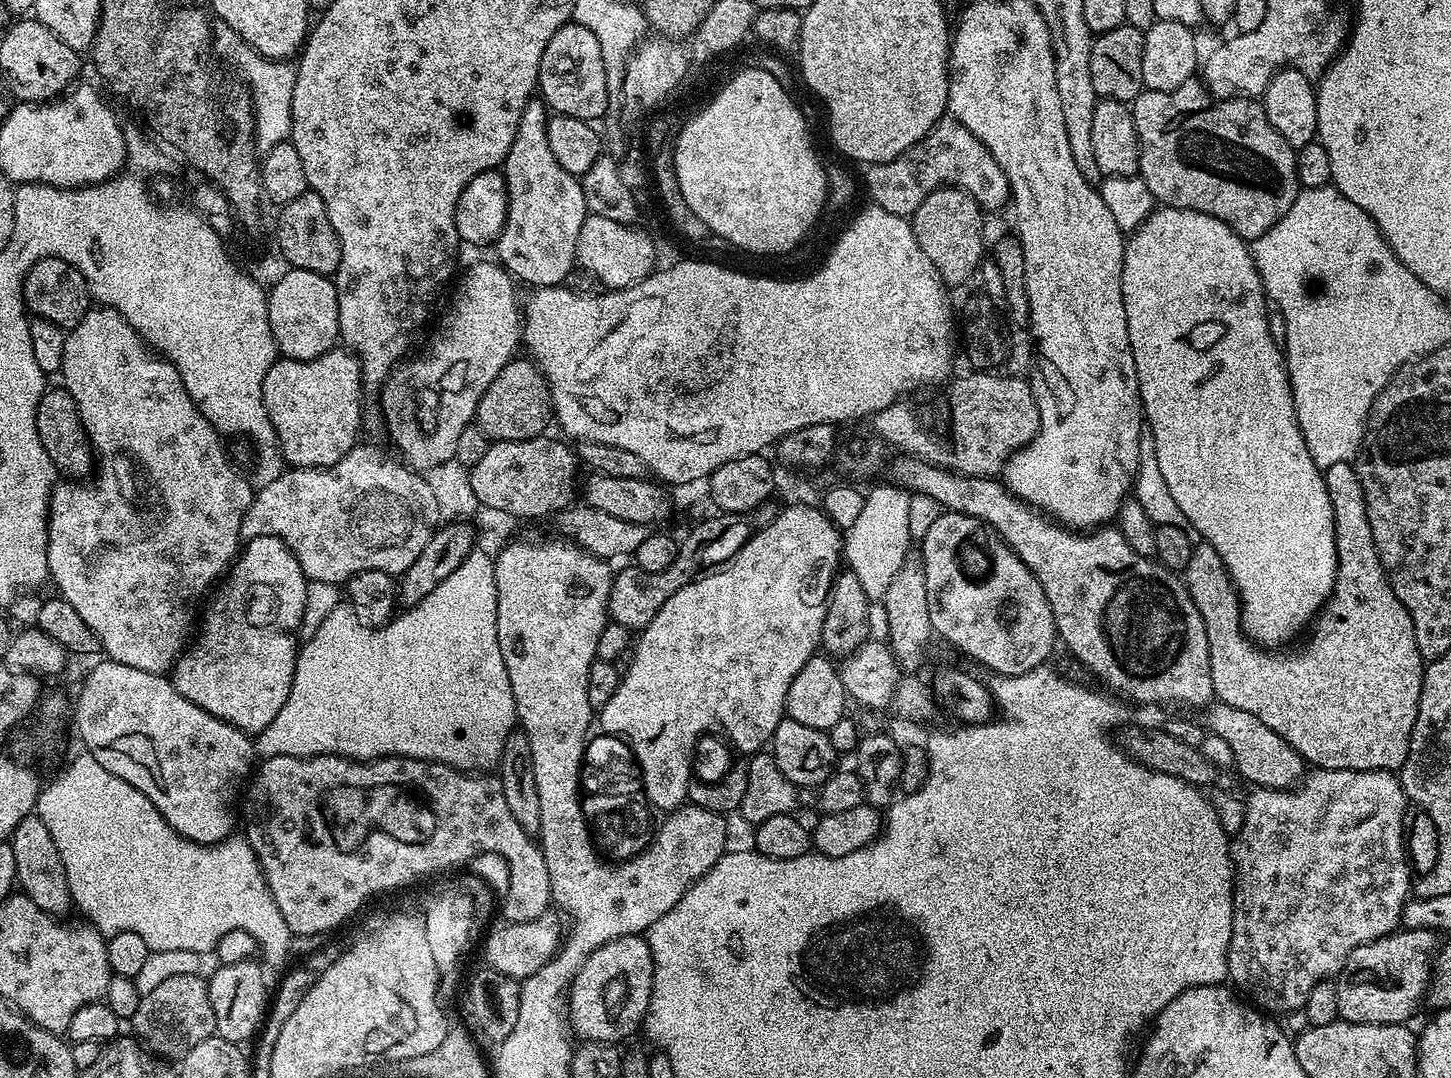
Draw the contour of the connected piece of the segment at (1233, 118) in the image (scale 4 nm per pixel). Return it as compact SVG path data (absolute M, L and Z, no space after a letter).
M1191 78L1174 89L1173 92L1145 90L1131 101L1130 107L1136 127L1136 137L1140 143L1138 175L1146 182L1153 201L1170 208L1185 208L1186 210L1198 210L1202 214L1210 214L1214 218L1226 222L1226 226L1233 228L1246 242L1257 240L1262 234L1266 234L1266 230L1270 230L1270 226L1274 226L1274 222L1278 222L1278 218L1282 218L1282 214L1286 214L1286 210L1290 210L1297 192L1301 189L1300 180L1296 177L1296 149L1288 145L1286 138L1282 138L1282 134L1278 134L1278 130L1274 130L1274 126L1270 126L1270 118L1266 118L1266 110L1259 99L1247 96L1231 96L1229 100L1213 99L1199 79Z

